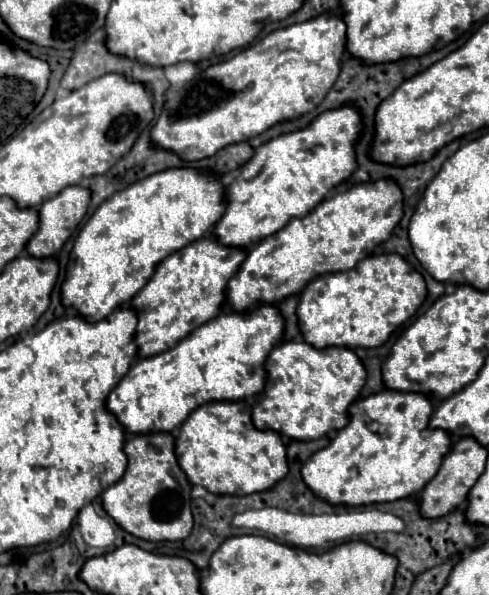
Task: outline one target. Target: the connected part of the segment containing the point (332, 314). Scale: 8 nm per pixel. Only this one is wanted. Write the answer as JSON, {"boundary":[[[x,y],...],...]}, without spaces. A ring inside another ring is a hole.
{"boundary":[[[382,254],[360,260],[354,268],[316,278],[308,284],[298,302],[298,328],[314,348],[374,348],[406,324],[426,298],[424,278],[414,272],[402,256]]]}

